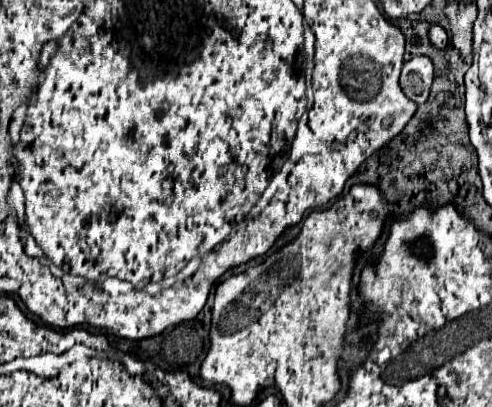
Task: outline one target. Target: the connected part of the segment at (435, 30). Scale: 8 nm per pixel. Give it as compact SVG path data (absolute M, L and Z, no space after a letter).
M433 24L431 26L431 30L429 30L429 40L437 46L437 48L445 48L447 44L449 44L449 34L447 34L447 30L443 28L443 26L439 26L439 24Z

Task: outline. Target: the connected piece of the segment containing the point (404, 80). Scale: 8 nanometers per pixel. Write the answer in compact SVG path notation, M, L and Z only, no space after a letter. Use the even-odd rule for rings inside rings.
M413 56L401 70L401 90L417 104L425 104L433 84L433 62L427 56Z

